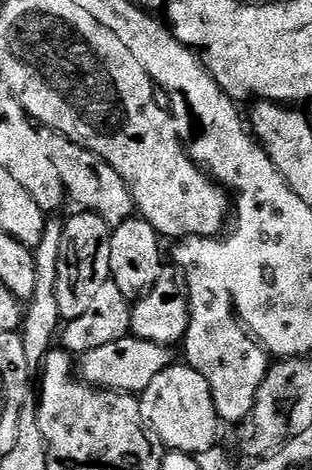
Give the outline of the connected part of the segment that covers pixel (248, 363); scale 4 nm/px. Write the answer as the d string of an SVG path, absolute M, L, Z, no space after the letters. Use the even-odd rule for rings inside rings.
M196 292L196 304L188 304L188 329L182 341L183 359L210 384L210 394L221 421L225 425L240 426L252 415L258 386L262 386L270 367L270 357L241 324L235 308L228 312L224 300L200 300L200 296L204 296L204 292Z

